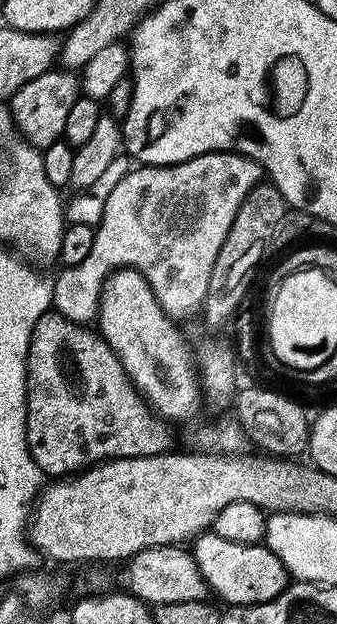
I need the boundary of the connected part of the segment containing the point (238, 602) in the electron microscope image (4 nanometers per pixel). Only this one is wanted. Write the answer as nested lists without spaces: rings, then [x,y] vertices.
[[[203,533],[193,540],[192,554],[205,579],[207,588],[235,607],[251,607],[253,603],[272,601],[288,586],[288,570],[280,556],[261,542],[237,543],[213,533]]]

